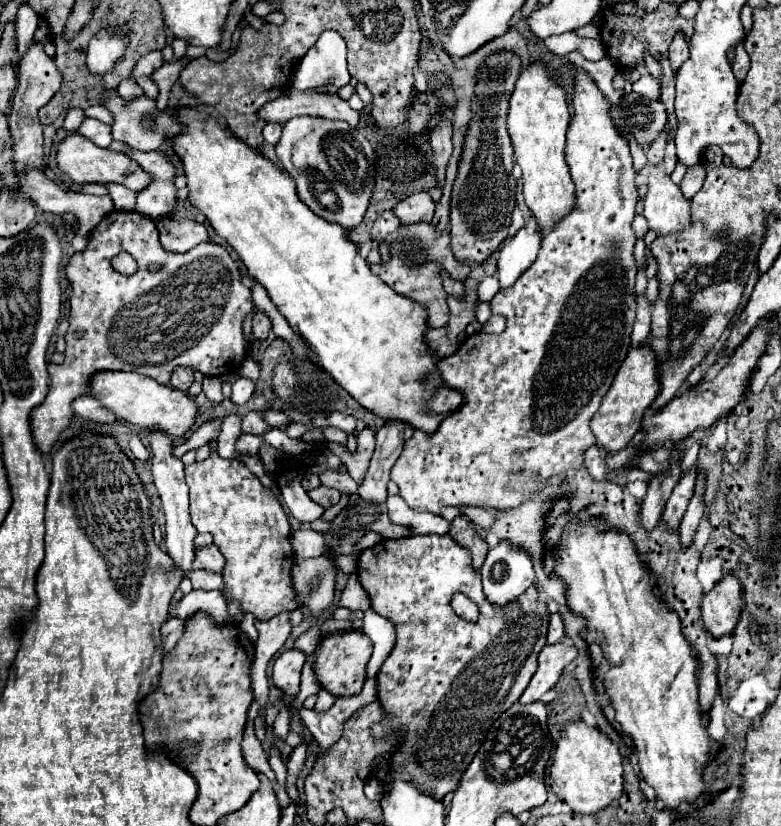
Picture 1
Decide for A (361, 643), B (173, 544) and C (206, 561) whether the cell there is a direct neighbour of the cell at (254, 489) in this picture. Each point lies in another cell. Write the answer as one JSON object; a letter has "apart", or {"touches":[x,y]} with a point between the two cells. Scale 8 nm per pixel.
{"A":"apart","B":{"touches":[188,501]},"C":{"touches":[222,555]}}

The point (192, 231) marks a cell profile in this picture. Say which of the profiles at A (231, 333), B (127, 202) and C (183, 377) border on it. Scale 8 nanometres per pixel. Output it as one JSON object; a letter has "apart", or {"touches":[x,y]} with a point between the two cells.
{"A":{"touches":[172,250]},"B":"apart","C":"apart"}

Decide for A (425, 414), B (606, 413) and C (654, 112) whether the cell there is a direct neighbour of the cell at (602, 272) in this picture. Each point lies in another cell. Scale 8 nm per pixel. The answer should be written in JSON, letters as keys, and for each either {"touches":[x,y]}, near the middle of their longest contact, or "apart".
{"A":{"touches":[450,412]},"B":{"touches":[605,394]},"C":{"touches":[614,124]}}

